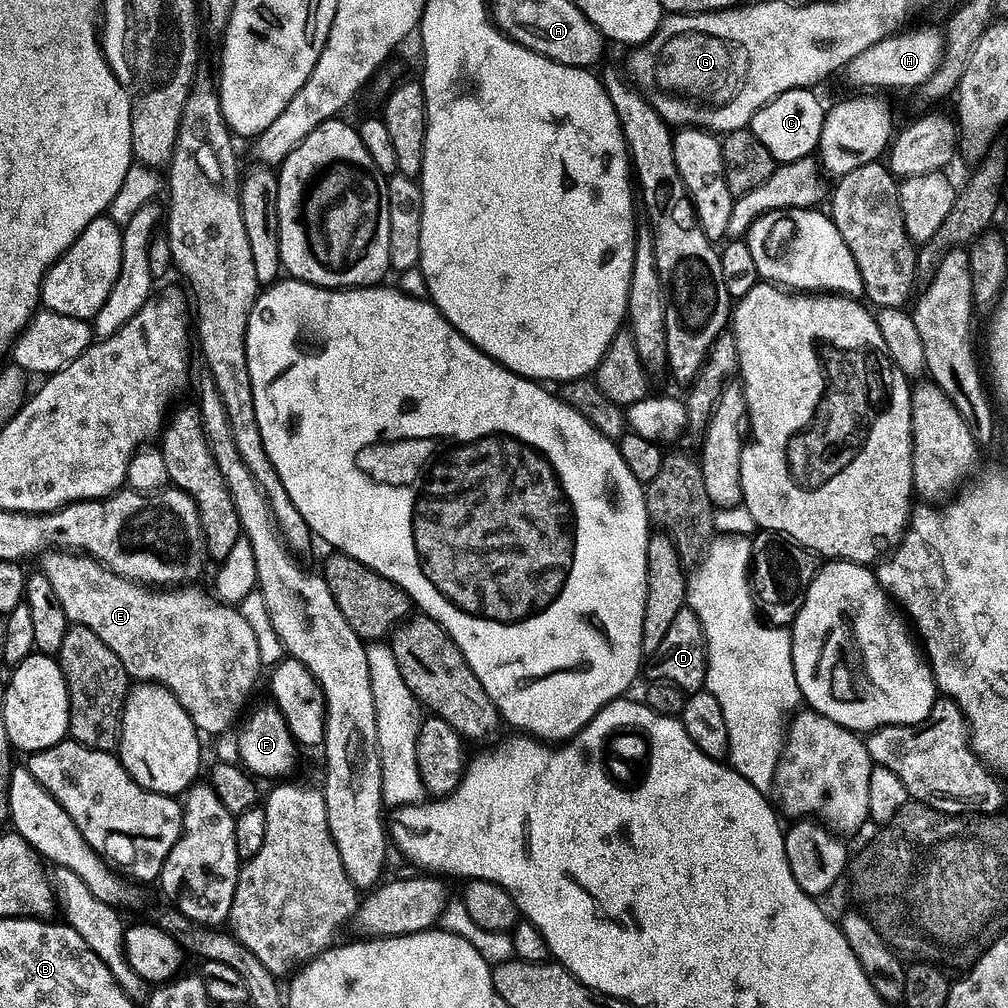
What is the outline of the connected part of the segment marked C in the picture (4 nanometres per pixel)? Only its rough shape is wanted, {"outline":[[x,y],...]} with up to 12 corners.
{"outline":[[790,90],[754,114],[750,131],[777,165],[817,155],[826,105]]}

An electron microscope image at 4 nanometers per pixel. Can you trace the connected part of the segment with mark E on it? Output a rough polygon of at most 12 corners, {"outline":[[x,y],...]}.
{"outline":[[68,550],[43,560],[73,625],[197,733],[245,715],[262,671],[239,607]]}

